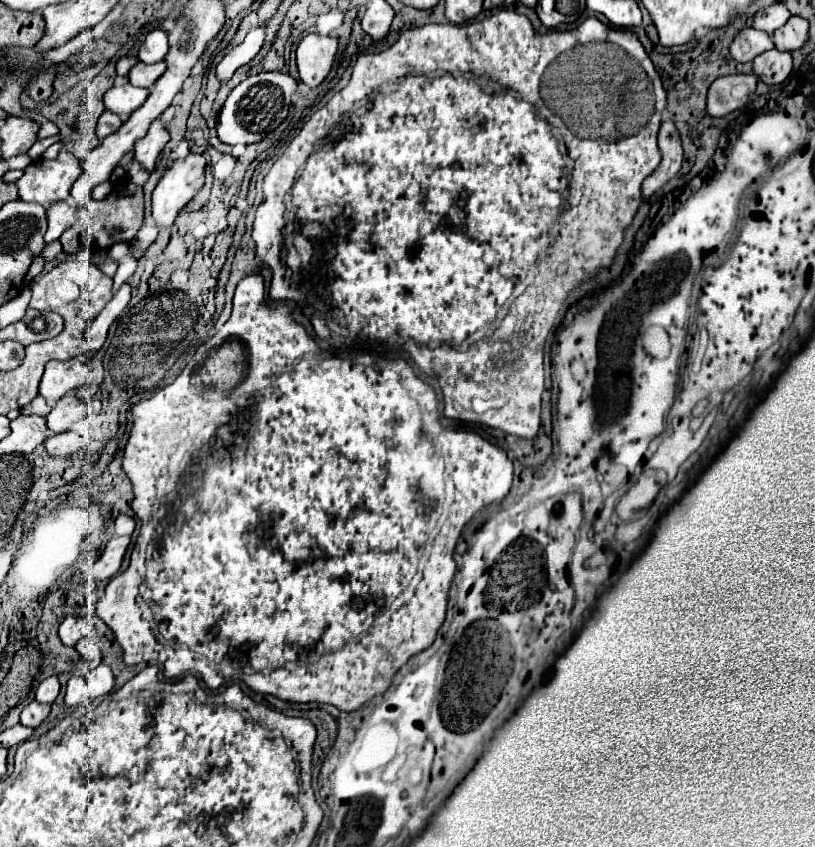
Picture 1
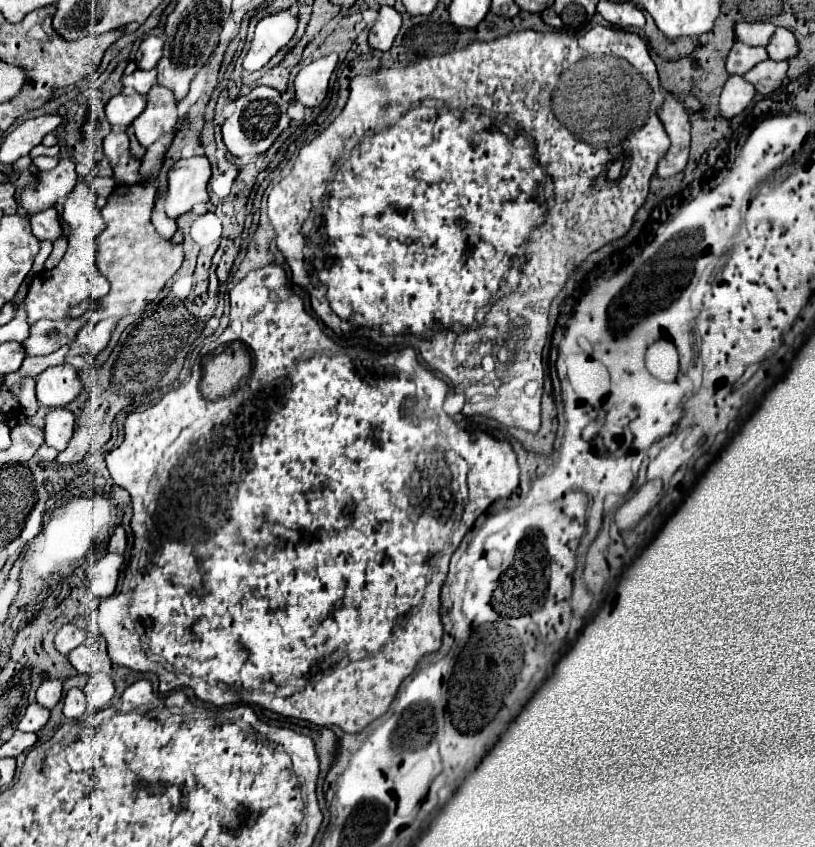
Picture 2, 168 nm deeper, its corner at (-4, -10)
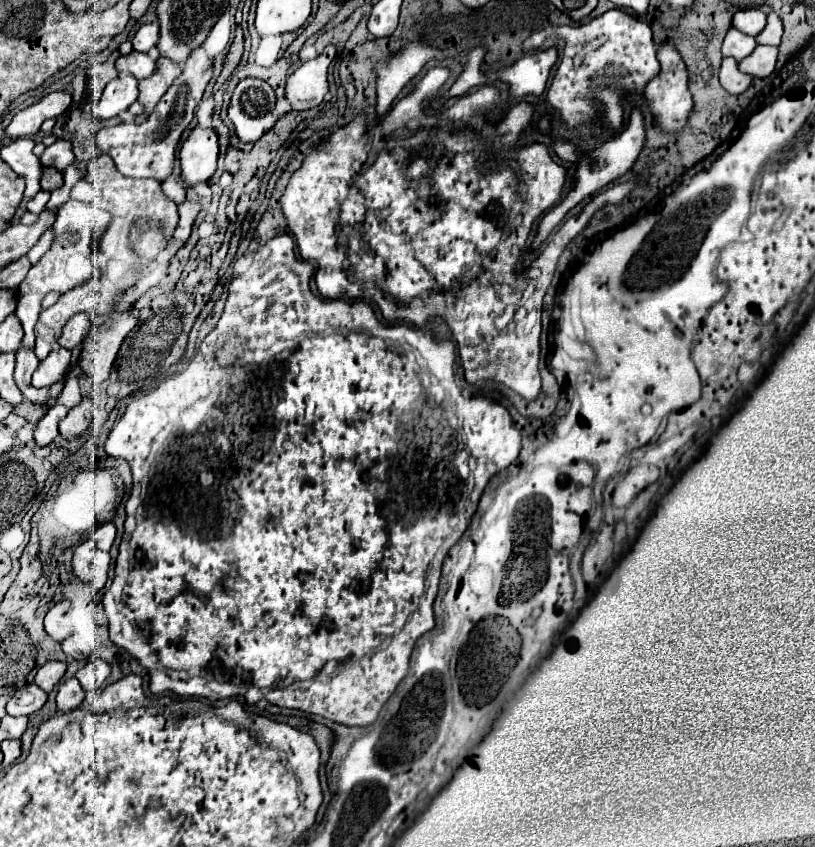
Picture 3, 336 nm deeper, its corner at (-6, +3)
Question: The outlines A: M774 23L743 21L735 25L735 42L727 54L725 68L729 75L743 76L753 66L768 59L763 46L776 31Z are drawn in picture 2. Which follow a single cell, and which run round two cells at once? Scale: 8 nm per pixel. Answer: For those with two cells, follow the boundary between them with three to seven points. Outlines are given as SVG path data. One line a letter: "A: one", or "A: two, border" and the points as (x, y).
A: two, border (735, 39), (740, 39), (747, 45), (762, 46)

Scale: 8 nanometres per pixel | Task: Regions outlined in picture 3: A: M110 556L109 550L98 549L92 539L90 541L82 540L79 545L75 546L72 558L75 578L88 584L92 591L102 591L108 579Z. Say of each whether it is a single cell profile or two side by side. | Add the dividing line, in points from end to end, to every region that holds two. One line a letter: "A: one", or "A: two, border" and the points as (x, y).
A: one

